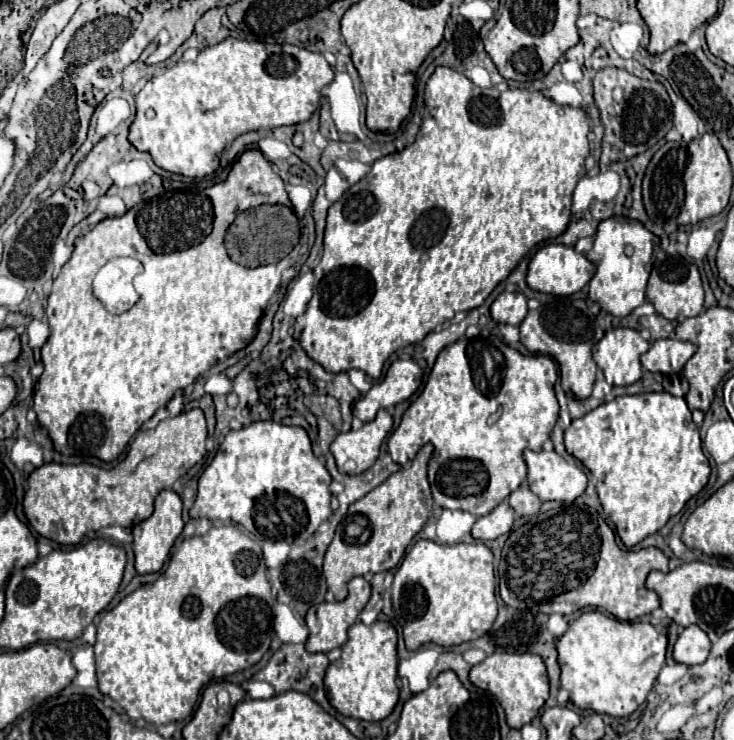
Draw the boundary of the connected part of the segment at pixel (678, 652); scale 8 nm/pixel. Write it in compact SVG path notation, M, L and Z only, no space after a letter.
M690 625L686 627L674 645L674 659L684 665L698 665L708 659L710 653L710 639L708 635L698 627Z

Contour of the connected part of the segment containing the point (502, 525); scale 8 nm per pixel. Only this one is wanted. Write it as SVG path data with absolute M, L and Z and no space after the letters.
M502 501L492 513L478 517L474 529L472 529L472 537L478 541L488 541L488 539L496 539L504 533L508 533L514 525L514 509L508 505L508 501Z

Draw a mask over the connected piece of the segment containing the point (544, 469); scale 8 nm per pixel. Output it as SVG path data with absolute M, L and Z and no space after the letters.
M526 451L524 453L528 465L526 485L542 499L542 501L562 501L572 503L578 499L588 485L586 473L568 463L556 451Z

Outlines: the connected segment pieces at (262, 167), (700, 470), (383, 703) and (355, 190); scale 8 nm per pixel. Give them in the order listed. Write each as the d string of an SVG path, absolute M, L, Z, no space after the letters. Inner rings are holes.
M250 149L240 155L222 183L216 183L202 193L170 189L160 197L138 203L122 217L100 221L78 239L72 257L54 279L48 297L46 317L52 335L42 347L44 373L38 379L38 395L34 393L34 411L38 413L40 425L48 429L58 453L114 461L126 449L140 425L160 407L166 407L176 391L186 389L208 371L210 365L218 361L222 349L236 353L256 337L258 321L280 285L282 271L292 265L292 259L286 255L300 241L298 217L284 201L290 201L284 181L258 149ZM116 257L134 257L144 265L144 273L134 277L134 287L142 297L132 309L120 315L108 313L92 293L96 271Z
M662 391L662 393L642 393L642 395L632 395L632 397L616 397L616 399L610 401L610 403L602 403L602 405L596 407L594 411L590 411L590 413L586 413L584 417L572 421L572 425L570 425L570 427L566 429L566 433L564 433L564 443L566 443L566 451L568 451L570 455L574 455L576 459L580 459L580 461L590 469L590 473L596 477L596 481L598 481L596 491L598 491L600 503L602 503L602 507L604 507L604 513L606 513L608 519L614 523L616 533L620 535L622 543L624 543L628 549L634 547L634 545L638 545L638 543L640 543L642 539L646 539L648 535L658 533L658 531L666 525L666 521L668 521L670 517L674 517L674 515L686 505L686 501L688 501L690 497L694 497L694 495L708 483L708 477L710 477L710 461L708 461L708 457L706 457L704 451L702 451L700 433L698 433L696 423L692 421L692 413L690 413L686 401L684 401L682 397L674 397L674 395L666 393L666 391Z
M362 621L354 623L348 631L348 641L342 645L342 657L330 663L324 685L328 701L346 717L364 719L364 721L382 721L386 719L400 699L400 689L396 685L398 677L398 633L396 627L388 621L376 621L364 625Z
M436 67L436 71L430 75L426 83L422 127L414 143L408 145L404 151L378 159L372 165L370 173L356 185L352 185L342 195L342 199L338 199L328 211L326 231L324 231L324 253L322 261L314 269L316 275L314 297L310 299L306 313L300 315L294 325L294 337L300 341L306 355L316 363L320 363L326 371L342 373L350 369L360 369L370 377L378 379L382 375L382 367L390 357L390 353L398 351L400 347L422 341L430 331L436 329L436 325L450 321L456 313L480 307L486 301L486 297L494 291L494 287L514 271L514 267L532 247L536 247L546 239L554 239L566 231L572 215L572 191L580 179L580 173L586 173L584 161L590 155L590 145L586 137L588 131L590 127L584 109L556 105L552 99L544 97L542 91L528 91L528 89L498 91L496 87L482 89L476 87L464 73L458 73L450 67Z

